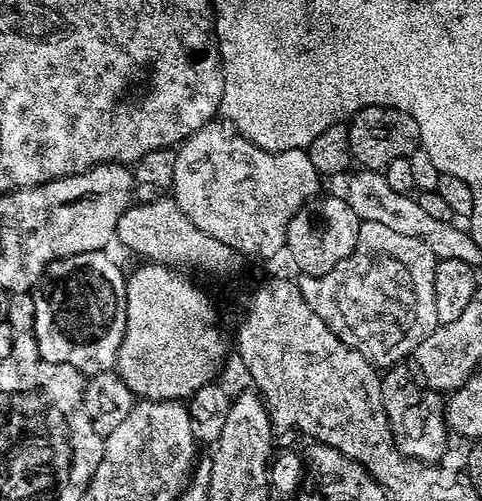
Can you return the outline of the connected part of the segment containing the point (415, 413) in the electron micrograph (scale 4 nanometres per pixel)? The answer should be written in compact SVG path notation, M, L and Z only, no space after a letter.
M390 366L382 374L382 405L389 419L390 433L395 446L406 457L436 464L443 459L449 438L444 398L440 392L421 386L417 381L415 383L403 367Z

